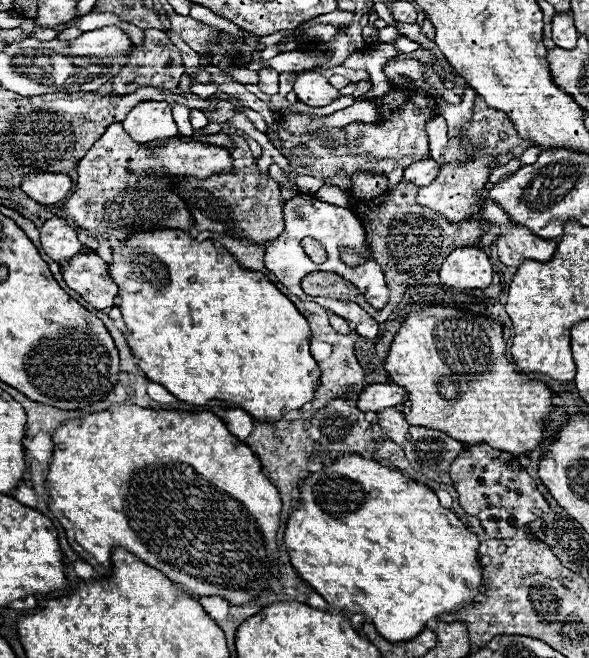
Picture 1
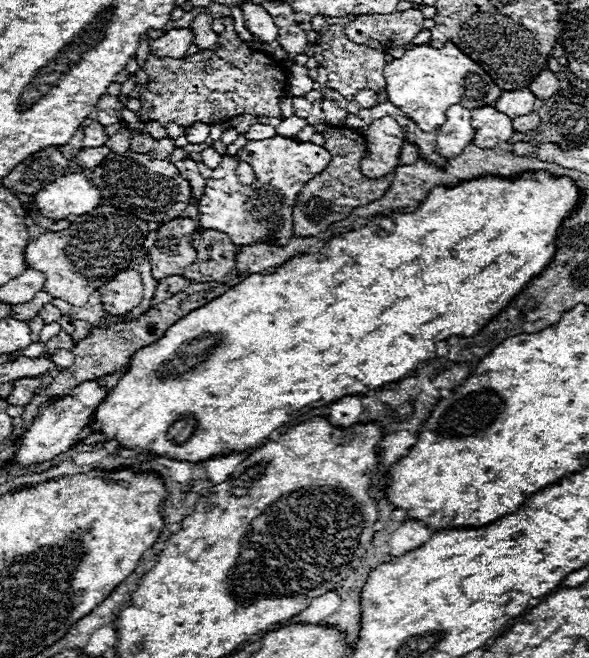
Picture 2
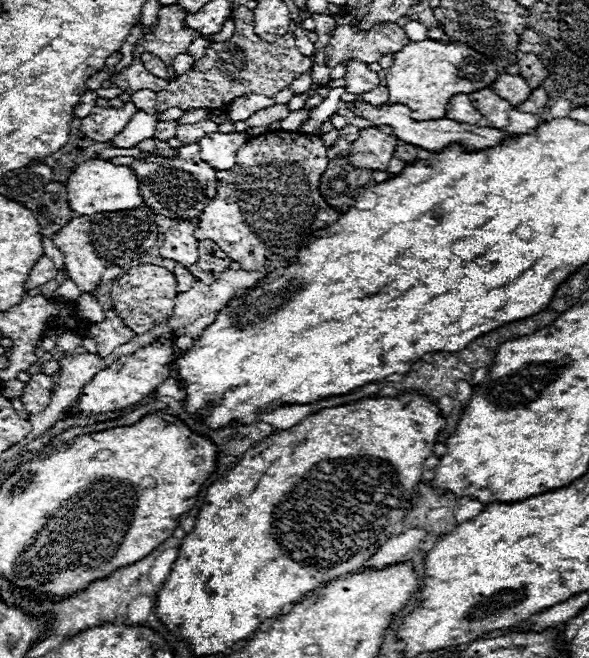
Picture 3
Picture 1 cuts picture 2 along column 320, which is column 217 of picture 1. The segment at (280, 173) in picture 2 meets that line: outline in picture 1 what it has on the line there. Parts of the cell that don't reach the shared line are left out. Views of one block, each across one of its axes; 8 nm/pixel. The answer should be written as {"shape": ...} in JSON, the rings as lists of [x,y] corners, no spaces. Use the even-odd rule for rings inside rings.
{"shape":[[[120,122],[108,126],[108,130],[96,140],[88,154],[78,162],[78,186],[74,196],[64,204],[64,210],[76,226],[94,230],[100,234],[124,240],[138,230],[160,230],[164,226],[164,212],[186,212],[184,202],[170,192],[168,180],[152,180],[154,172],[166,172],[172,176],[208,178],[220,170],[232,170],[232,158],[226,148],[182,142],[178,138],[166,140],[166,146],[142,148],[120,126]]]}

